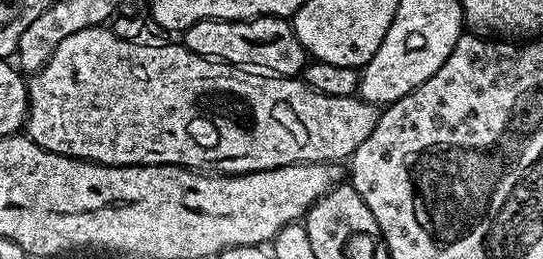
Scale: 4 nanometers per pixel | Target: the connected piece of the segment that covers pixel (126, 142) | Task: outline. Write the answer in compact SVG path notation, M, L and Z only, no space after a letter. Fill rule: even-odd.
M109 26L80 29L72 37L64 37L50 60L38 71L29 76L26 89L28 106L26 109L25 134L33 143L48 149L57 155L67 155L73 159L84 159L88 163L103 163L109 167L147 167L148 165L172 165L189 167L203 173L221 173L223 175L247 175L253 171L280 169L284 165L297 163L338 163L351 158L366 138L376 129L379 108L366 102L358 95L348 97L328 97L314 91L301 78L283 77L269 73L259 73L254 69L236 67L233 63L220 63L217 59L205 59L192 53L181 42L168 41L159 47L132 45L114 35Z

